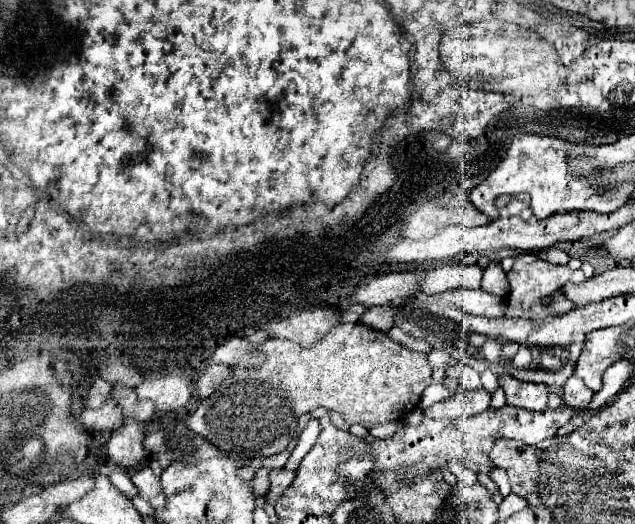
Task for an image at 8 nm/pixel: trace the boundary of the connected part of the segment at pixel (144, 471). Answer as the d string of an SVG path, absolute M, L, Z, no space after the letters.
M144 466L136 472L132 472L130 480L138 488L138 494L152 504L152 508L162 508L164 506L164 494L162 494L160 480L154 476L150 466Z

